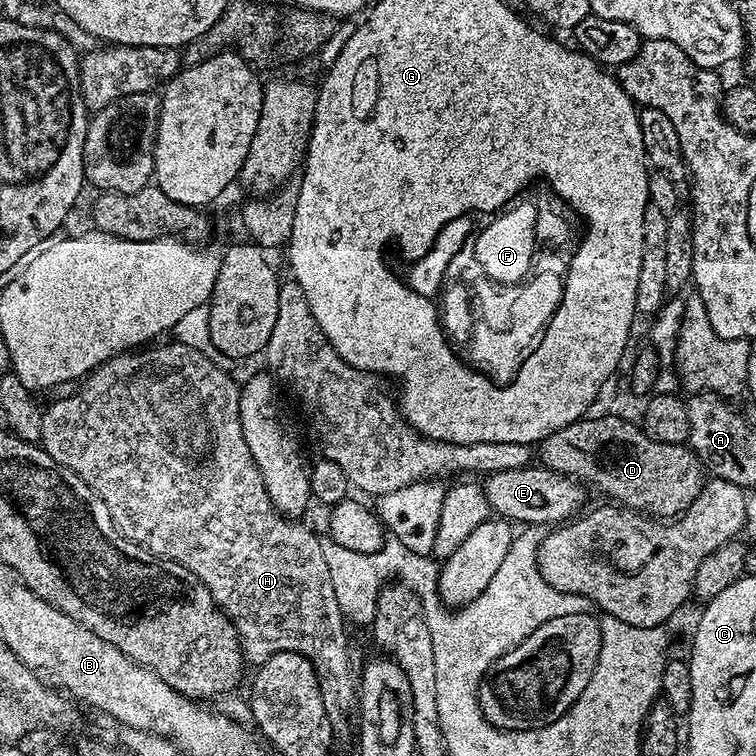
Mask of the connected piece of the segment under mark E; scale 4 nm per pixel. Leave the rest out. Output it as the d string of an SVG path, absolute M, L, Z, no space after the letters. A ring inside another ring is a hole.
M543 466L494 472L482 485L491 509L499 517L507 518L517 525L520 523L520 526L559 526L571 521L581 511L579 508L584 504L584 492L586 493L585 485L573 476Z

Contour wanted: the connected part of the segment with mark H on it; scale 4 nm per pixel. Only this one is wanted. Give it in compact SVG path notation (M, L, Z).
M170 342L170 344L164 344L161 348L148 348L145 347L143 350L136 351L126 351L120 353L118 356L112 357L112 359L101 364L95 372L91 373L79 385L80 389L77 390L73 396L64 396L61 400L56 400L53 402L49 408L45 407L43 409L40 418L40 438L39 443L42 445L43 450L46 454L50 454L50 458L54 458L54 462L58 462L62 466L66 466L74 474L78 474L78 478L82 478L82 482L86 482L86 486L90 486L90 490L94 490L98 494L98 498L102 498L102 502L106 502L106 510L110 510L110 518L114 518L114 526L118 526L118 530L128 539L133 540L135 544L140 544L146 550L153 552L155 556L161 556L163 560L173 560L178 562L182 566L186 566L186 570L190 570L194 575L202 581L205 586L212 592L213 598L216 599L217 604L223 608L226 615L231 616L235 625L237 632L240 633L240 639L242 641L242 647L246 653L247 659L249 661L253 660L253 665L259 666L264 663L268 657L273 656L275 652L297 652L302 654L308 659L314 666L316 671L316 677L318 678L318 690L322 690L322 706L326 706L326 718L330 718L330 726L332 727L333 737L340 738L348 732L348 715L353 715L354 709L358 704L358 680L354 675L352 676L352 656L348 653L348 636L344 633L344 627L346 627L346 621L342 610L338 606L338 598L334 598L334 586L330 582L330 566L326 566L326 557L322 554L322 540L321 537L316 537L306 525L300 524L299 519L289 518L283 516L280 512L277 512L275 508L272 507L270 502L270 494L266 494L266 486L262 482L262 474L258 470L258 466L254 462L254 458L250 454L250 446L246 446L246 438L242 434L242 422L240 421L240 390L241 385L239 383L235 384L231 380L229 373L219 368L214 362L208 357L204 357L196 349L192 349L190 346L182 345L177 342Z

